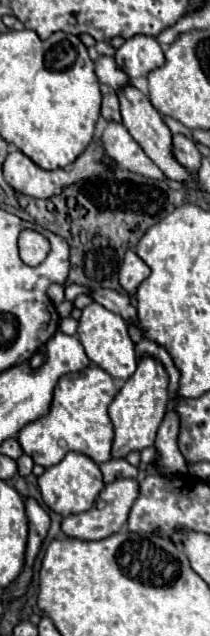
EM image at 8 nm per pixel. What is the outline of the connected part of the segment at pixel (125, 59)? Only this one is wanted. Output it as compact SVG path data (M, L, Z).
M136 34L116 50L114 60L118 68L134 80L138 76L148 76L154 68L160 68L164 64L164 52L156 38Z

